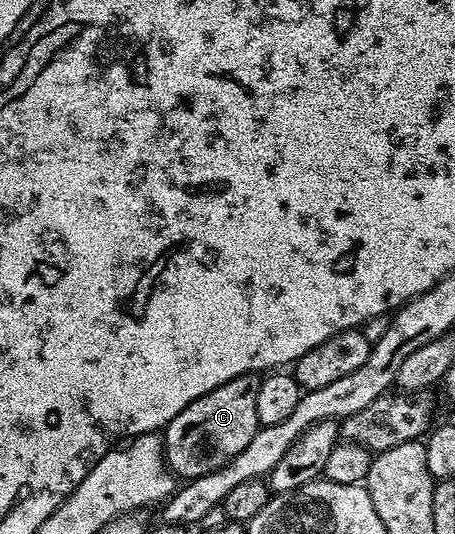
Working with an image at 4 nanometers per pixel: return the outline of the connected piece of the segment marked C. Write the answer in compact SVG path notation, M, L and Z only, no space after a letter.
M254 373L236 377L216 389L212 389L212 393L204 393L204 397L192 401L192 405L185 407L170 424L166 425L164 429L166 462L172 468L175 476L183 475L183 480L191 481L212 473L234 459L248 445L248 441L252 441L252 437L256 437L259 429L256 417L256 393L259 382L259 376Z

